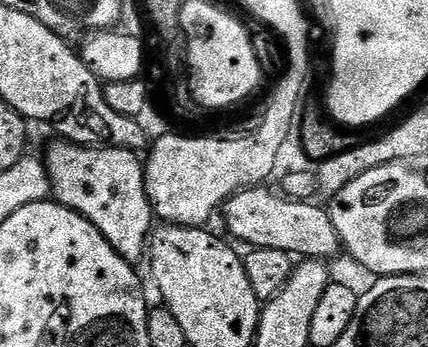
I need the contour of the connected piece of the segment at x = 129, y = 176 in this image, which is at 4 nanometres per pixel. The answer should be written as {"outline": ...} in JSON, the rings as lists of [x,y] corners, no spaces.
{"outline":[[[52,143],[48,147],[48,156],[43,156],[42,162],[45,170],[48,171],[48,180],[52,186],[51,198],[55,202],[62,204],[64,207],[69,207],[78,212],[82,217],[86,217],[86,221],[90,221],[98,229],[98,233],[102,233],[102,237],[106,237],[106,241],[110,241],[117,253],[124,258],[128,263],[136,265],[139,264],[139,259],[145,258],[146,252],[150,246],[150,236],[153,234],[154,226],[154,212],[152,210],[152,202],[148,200],[148,194],[144,188],[144,163],[141,156],[135,151],[124,151],[120,147],[113,147],[111,145],[92,145],[96,147],[75,147],[72,143]]]}

